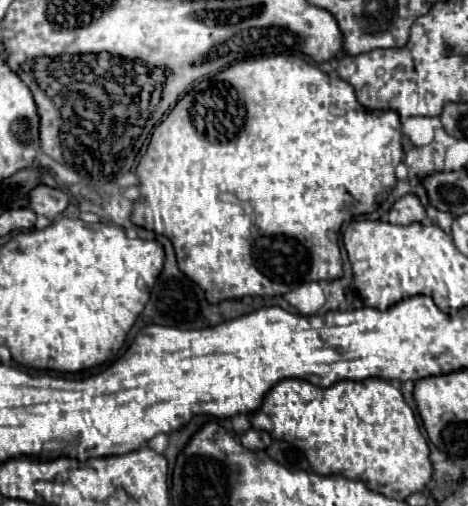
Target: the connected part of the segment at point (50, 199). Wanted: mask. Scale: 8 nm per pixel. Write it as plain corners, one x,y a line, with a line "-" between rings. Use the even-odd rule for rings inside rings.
41,186
41,188
33,190
31,210
39,216
45,216
49,222
53,222
69,206
69,198
71,196
59,188

